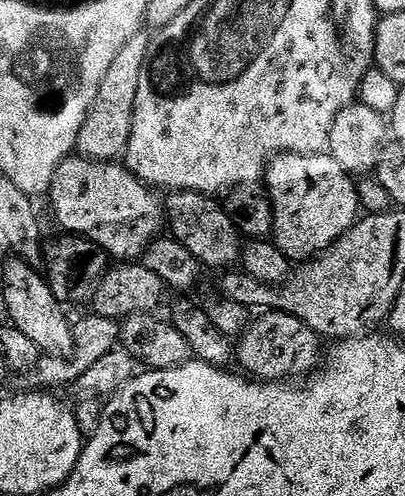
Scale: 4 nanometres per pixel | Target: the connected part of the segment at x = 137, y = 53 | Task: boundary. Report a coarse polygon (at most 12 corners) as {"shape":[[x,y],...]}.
{"shape":[[150,36],[119,49],[79,129],[75,151],[96,163],[129,148]]}

